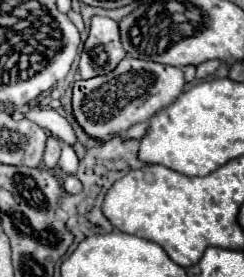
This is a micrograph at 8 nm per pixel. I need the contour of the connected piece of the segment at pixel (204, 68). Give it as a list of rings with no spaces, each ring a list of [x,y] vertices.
[[[207,60],[207,62],[199,64],[199,66],[197,66],[197,78],[201,80],[201,78],[211,76],[211,74],[219,68],[219,64],[221,64],[221,60]]]

